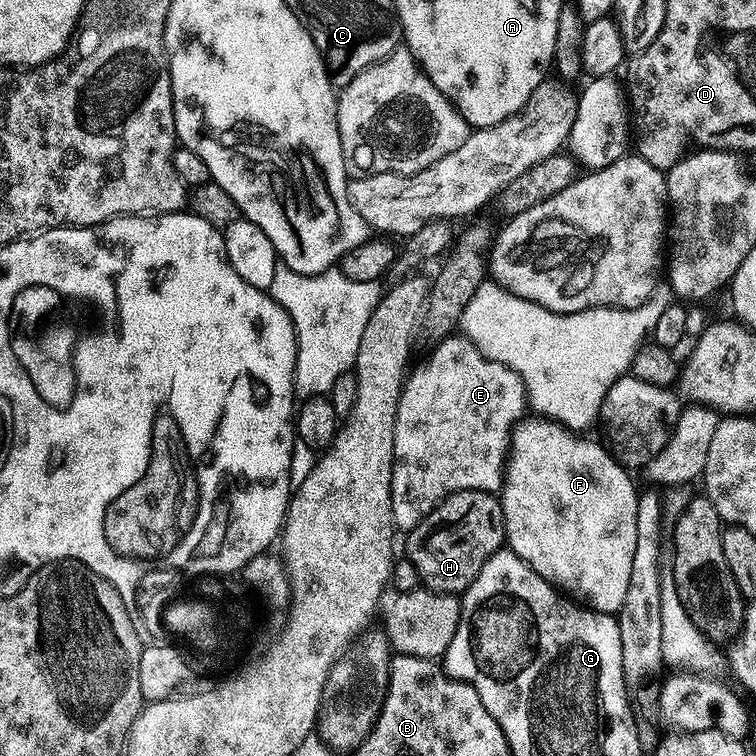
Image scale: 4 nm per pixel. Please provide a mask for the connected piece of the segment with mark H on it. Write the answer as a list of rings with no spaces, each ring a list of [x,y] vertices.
[[[462,490],[447,496],[441,504],[418,526],[407,533],[408,551],[406,557],[413,564],[419,576],[419,583],[430,592],[447,592],[449,594],[462,594],[478,578],[478,570],[482,570],[485,562],[495,552],[505,547],[504,515],[499,499],[491,492],[478,490]]]

